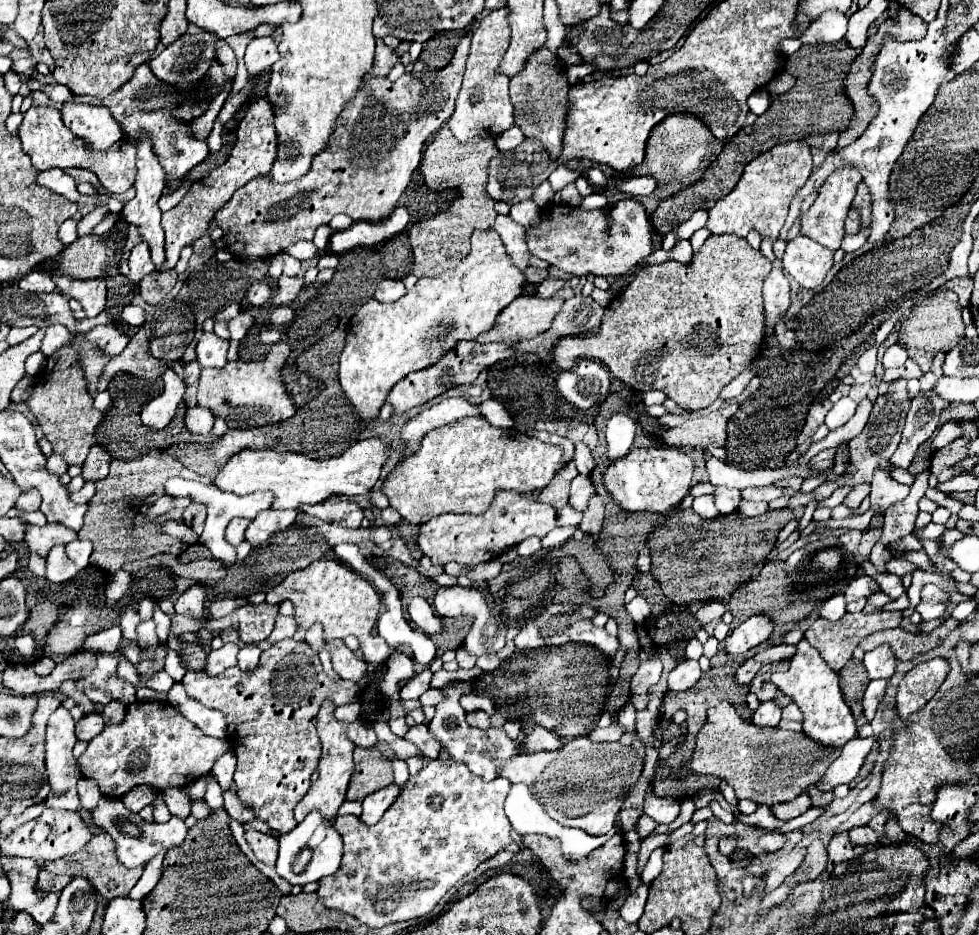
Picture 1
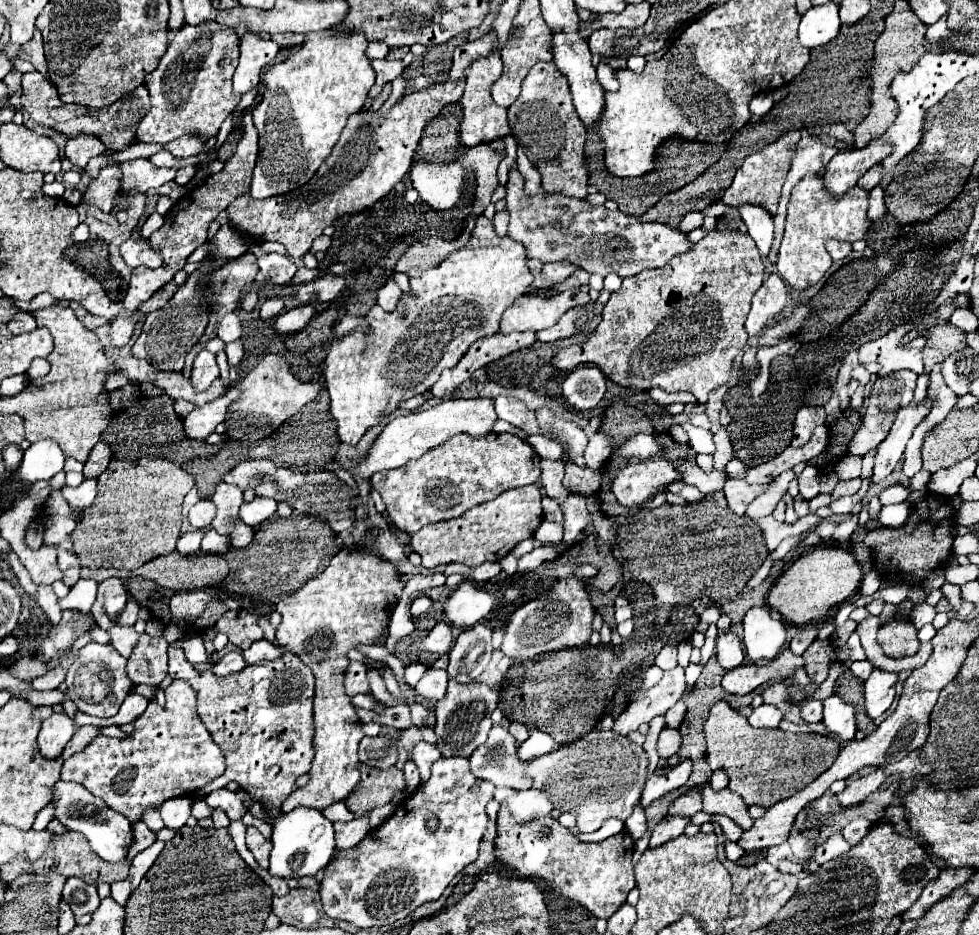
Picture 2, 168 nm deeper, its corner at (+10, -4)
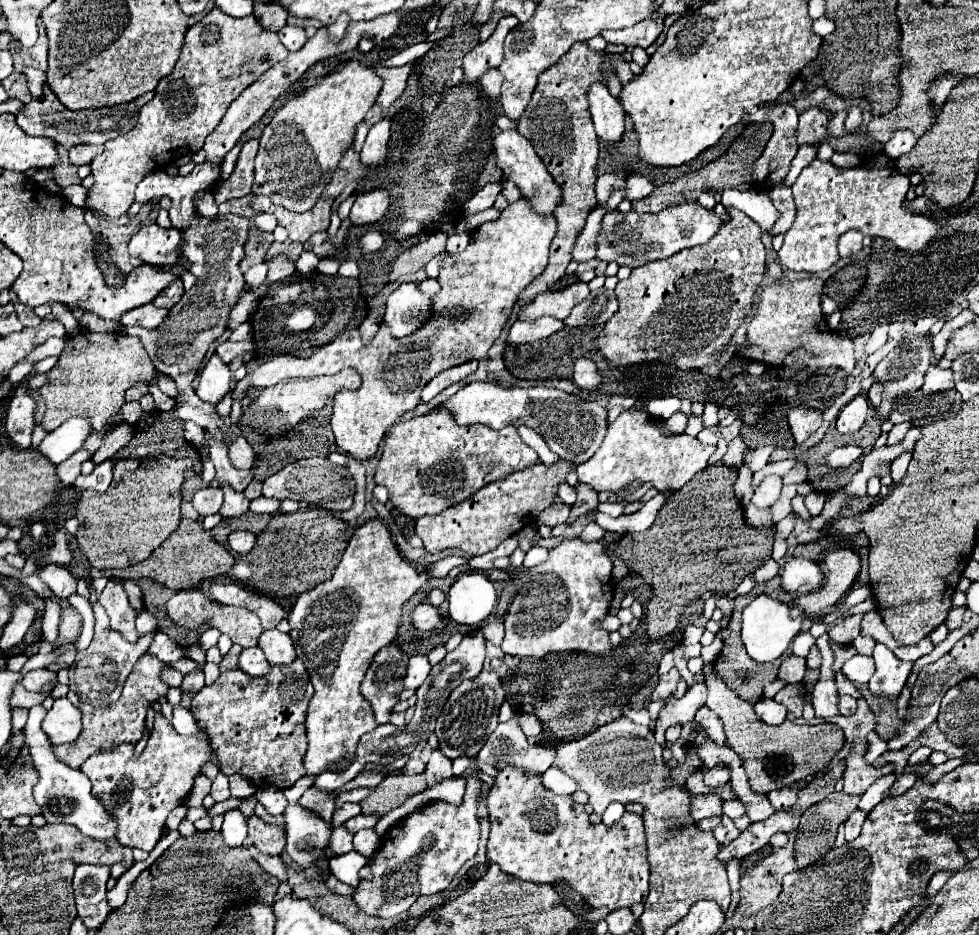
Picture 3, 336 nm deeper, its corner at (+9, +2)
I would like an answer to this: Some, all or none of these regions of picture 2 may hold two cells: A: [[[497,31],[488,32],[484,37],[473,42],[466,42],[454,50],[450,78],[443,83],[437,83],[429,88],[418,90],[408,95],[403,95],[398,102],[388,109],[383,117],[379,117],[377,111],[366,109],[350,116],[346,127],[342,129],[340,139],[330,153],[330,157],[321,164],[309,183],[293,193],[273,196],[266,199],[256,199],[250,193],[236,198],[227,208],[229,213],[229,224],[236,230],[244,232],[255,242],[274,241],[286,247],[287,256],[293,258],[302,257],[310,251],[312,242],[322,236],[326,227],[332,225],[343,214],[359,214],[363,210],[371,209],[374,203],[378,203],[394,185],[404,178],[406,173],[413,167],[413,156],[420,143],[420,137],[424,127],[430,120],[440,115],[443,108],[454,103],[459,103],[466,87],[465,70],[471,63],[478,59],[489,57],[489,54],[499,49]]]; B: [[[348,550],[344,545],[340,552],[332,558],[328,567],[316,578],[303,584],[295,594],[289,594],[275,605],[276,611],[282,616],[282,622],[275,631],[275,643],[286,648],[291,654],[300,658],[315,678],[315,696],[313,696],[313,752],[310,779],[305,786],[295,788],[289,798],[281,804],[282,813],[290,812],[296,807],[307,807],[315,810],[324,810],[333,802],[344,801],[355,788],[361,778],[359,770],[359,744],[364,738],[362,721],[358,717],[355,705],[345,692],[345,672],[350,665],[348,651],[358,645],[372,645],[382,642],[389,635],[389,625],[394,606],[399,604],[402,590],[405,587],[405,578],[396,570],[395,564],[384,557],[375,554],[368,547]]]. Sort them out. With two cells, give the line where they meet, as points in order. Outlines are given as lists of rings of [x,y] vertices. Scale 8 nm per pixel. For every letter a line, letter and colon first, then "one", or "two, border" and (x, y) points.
A: one
B: one

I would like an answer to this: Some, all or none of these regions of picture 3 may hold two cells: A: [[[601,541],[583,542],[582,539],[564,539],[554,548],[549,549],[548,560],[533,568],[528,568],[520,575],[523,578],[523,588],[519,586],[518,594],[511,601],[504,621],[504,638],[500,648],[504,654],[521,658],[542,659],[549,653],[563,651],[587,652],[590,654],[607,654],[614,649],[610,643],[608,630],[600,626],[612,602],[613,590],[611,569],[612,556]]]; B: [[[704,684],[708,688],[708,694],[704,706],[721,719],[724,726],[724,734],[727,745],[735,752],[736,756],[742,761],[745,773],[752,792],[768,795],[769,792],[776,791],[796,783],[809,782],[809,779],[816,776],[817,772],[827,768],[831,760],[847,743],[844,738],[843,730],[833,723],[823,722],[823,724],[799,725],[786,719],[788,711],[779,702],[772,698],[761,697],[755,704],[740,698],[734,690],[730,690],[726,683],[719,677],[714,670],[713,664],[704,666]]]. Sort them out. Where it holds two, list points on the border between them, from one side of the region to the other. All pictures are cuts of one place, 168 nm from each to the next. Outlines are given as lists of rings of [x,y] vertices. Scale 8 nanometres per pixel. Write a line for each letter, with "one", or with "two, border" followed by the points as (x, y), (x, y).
A: one
B: two, border (754, 704), (754, 713), (769, 724), (776, 725), (786, 719)

